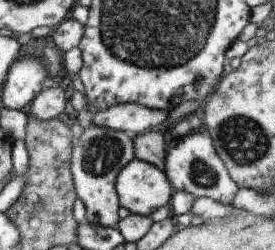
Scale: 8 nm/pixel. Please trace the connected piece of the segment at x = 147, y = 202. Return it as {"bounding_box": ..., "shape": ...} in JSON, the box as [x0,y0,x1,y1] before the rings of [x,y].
{"bounding_box":[114,158,174,216],"shape":[[[136,158],[118,173],[114,189],[120,206],[143,216],[162,206],[169,207],[174,192],[162,170]]]}

